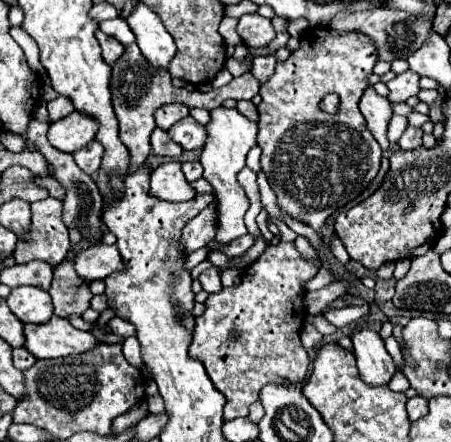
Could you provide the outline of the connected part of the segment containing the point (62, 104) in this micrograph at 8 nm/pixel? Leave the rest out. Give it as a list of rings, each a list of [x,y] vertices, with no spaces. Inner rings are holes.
[[[58,95],[54,101],[48,103],[48,111],[50,111],[50,123],[70,115],[74,111],[74,107],[70,107],[70,99],[66,99],[64,95]]]

